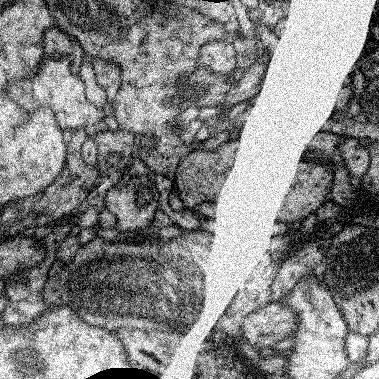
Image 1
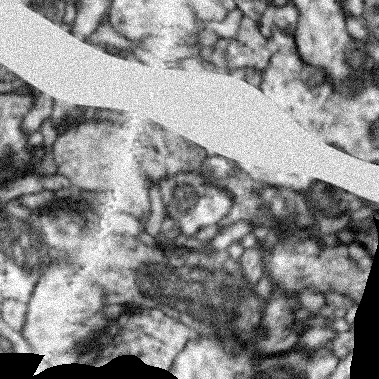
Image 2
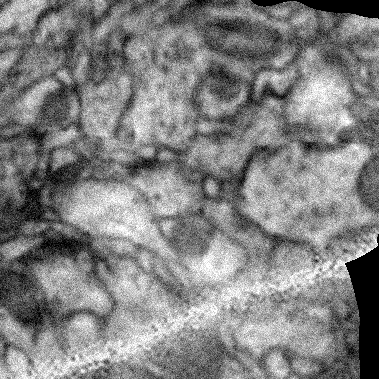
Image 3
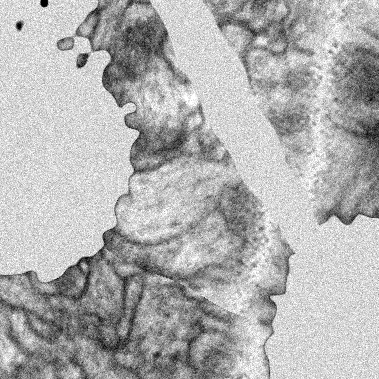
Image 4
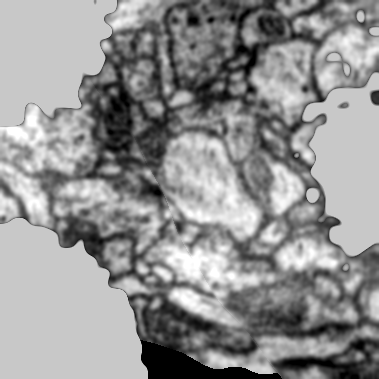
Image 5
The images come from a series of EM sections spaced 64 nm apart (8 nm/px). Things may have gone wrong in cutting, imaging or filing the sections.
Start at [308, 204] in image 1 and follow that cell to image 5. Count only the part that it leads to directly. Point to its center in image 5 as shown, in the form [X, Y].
[199, 177]

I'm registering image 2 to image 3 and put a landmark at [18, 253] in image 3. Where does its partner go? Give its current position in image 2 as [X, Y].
[26, 210]

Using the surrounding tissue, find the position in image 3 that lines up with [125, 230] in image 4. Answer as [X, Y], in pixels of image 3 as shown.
[99, 183]

